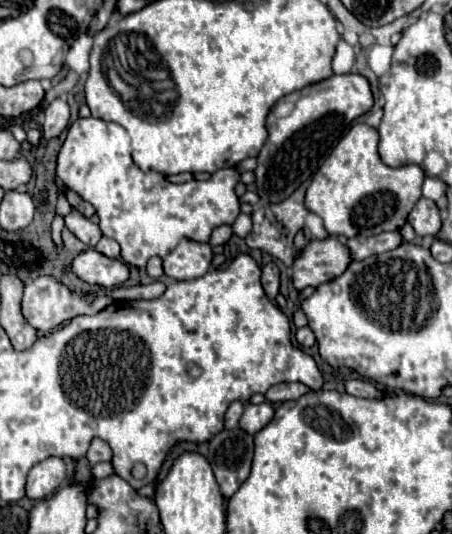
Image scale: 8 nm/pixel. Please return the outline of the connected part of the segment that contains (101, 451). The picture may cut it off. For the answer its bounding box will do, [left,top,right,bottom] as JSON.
[87,438,113,466]

